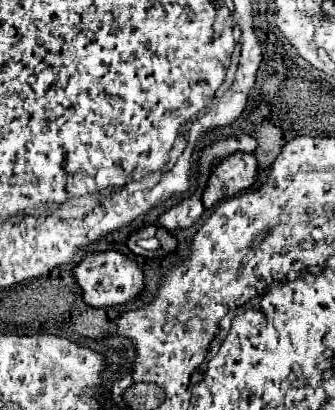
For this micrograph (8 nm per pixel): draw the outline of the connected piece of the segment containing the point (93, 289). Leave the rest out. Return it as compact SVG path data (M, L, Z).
M114 250L84 254L82 260L72 268L72 276L76 284L82 288L84 302L94 308L126 304L128 300L134 300L136 294L144 288L144 274L138 268L138 264Z

